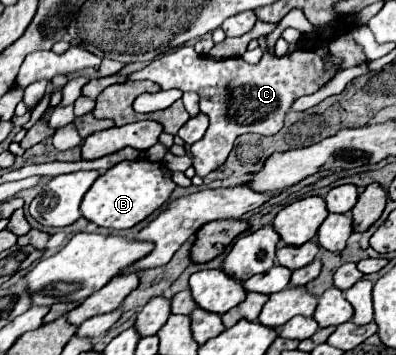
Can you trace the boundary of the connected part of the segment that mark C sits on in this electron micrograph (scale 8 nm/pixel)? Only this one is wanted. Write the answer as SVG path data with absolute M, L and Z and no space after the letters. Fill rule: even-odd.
M265 36L261 38L261 48L263 48L263 58L259 60L259 64L247 64L243 58L213 60L209 56L199 56L191 46L181 46L153 60L143 70L127 76L129 80L157 82L163 90L179 88L199 94L201 98L199 106L209 116L209 128L205 136L191 146L193 166L199 176L207 176L211 170L219 168L225 162L225 158L233 150L233 142L237 136L245 132L255 132L263 136L277 134L277 130L281 130L283 126L283 116L291 108L293 100L303 94L317 92L327 80L333 78L333 74L341 64L341 60L333 56L333 62L337 66L329 72L323 72L323 62L313 50L311 52L295 50L279 58L273 52L269 52ZM231 102L233 102L233 116L229 114Z

